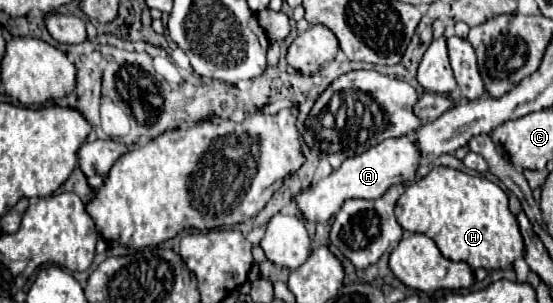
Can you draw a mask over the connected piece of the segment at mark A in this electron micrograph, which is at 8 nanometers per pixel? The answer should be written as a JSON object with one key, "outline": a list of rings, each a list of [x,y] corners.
{"outline":[[[399,136],[399,138],[387,138],[379,142],[377,146],[369,148],[367,152],[347,158],[339,170],[331,172],[327,178],[319,180],[313,192],[301,192],[295,196],[295,202],[303,216],[311,222],[327,222],[339,206],[349,198],[365,198],[375,200],[385,194],[385,190],[393,184],[411,184],[415,180],[415,172],[419,166],[421,152],[417,148],[417,142],[411,136]]]}

